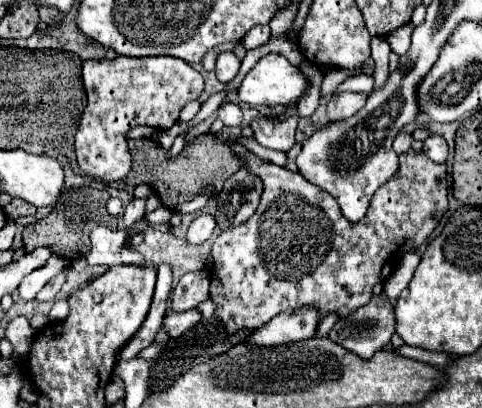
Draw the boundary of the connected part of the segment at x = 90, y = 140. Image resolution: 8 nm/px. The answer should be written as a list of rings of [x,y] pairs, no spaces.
[[[117,56],[115,60],[85,60],[81,70],[87,92],[87,108],[75,136],[75,152],[81,170],[105,182],[123,180],[131,170],[125,132],[133,126],[169,130],[183,106],[197,100],[205,88],[203,76],[187,62],[169,56]]]

